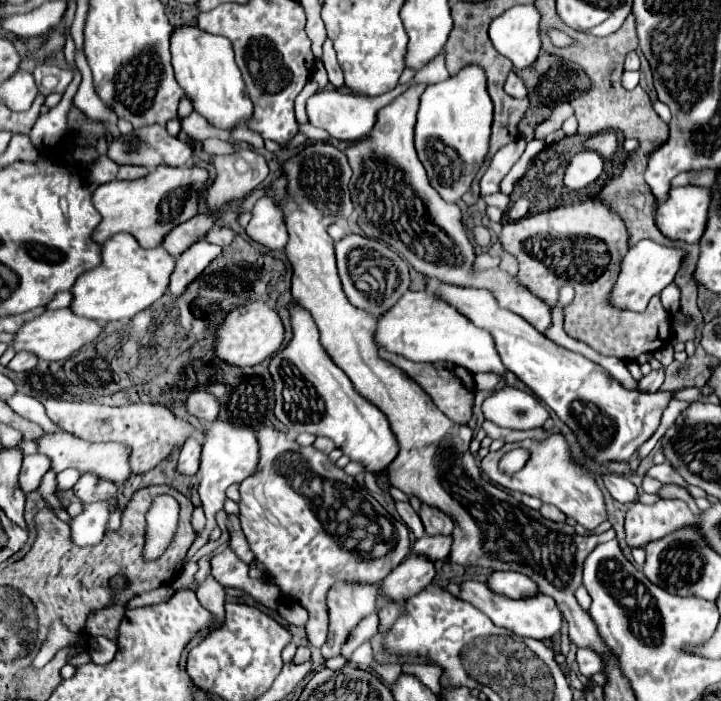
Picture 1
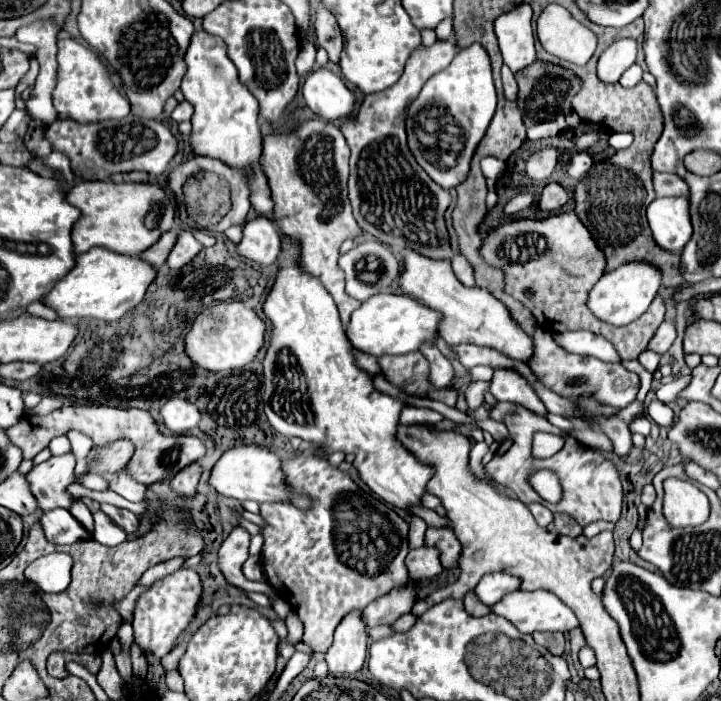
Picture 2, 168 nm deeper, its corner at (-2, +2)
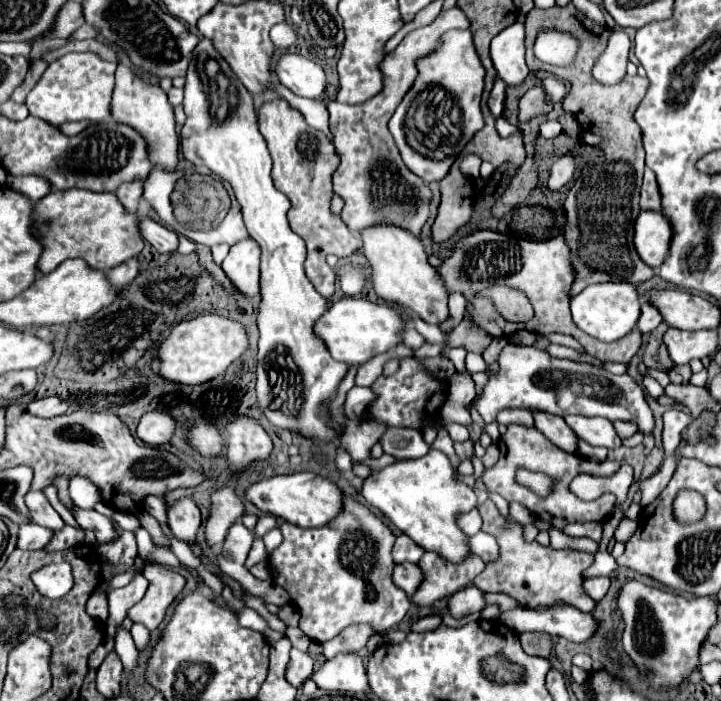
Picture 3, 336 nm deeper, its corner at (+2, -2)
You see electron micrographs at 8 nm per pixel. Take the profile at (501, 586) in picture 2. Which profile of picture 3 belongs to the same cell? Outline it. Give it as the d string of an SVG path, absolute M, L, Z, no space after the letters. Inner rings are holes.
M466 586L448 598L448 612L454 618L464 618L478 610L484 610L484 592L476 586Z

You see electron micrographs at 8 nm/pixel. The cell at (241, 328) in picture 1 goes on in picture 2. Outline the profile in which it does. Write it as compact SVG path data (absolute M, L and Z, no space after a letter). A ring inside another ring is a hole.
M222 302L206 308L186 336L186 354L204 370L224 372L250 364L264 346L266 322L246 302Z

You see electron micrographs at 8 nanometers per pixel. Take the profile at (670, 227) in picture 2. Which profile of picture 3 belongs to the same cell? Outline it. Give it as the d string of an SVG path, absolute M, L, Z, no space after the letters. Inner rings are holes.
M644 210L636 218L634 246L646 266L662 266L672 240L672 226L662 212Z

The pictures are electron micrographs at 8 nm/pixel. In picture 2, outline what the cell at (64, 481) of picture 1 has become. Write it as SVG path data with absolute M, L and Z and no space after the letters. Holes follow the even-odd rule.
M90 474L88 476L76 476L74 482L78 482L78 484L82 484L82 486L93 491L108 490L108 482L101 476L90 476Z

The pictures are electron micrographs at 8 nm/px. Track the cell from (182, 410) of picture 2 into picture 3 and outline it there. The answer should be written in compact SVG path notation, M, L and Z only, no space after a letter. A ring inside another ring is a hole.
M154 410L154 412L148 412L142 416L142 420L136 428L136 434L148 446L162 446L162 444L170 442L172 432L174 432L174 424L176 422L170 414Z

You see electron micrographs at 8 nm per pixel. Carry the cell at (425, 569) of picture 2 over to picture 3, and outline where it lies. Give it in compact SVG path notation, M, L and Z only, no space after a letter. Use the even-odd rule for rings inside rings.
M398 564L394 566L394 572L392 572L392 582L404 590L408 596L412 596L416 592L416 588L420 586L420 580L422 580L422 574L418 570L416 564Z

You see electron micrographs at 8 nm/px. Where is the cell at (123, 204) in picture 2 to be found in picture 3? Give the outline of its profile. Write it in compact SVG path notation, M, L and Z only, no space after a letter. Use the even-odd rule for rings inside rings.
M56 190L34 202L32 210L36 236L42 244L38 272L48 274L68 258L82 258L94 270L110 270L144 248L138 232L136 214L126 214L114 194L98 194L88 190Z

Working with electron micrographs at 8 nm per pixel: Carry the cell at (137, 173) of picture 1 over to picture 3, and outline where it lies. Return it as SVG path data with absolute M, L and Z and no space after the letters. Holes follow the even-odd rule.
M126 182L126 184L122 184L120 190L116 190L116 198L120 200L120 204L124 208L128 208L128 212L136 212L138 202L142 198L142 182Z

